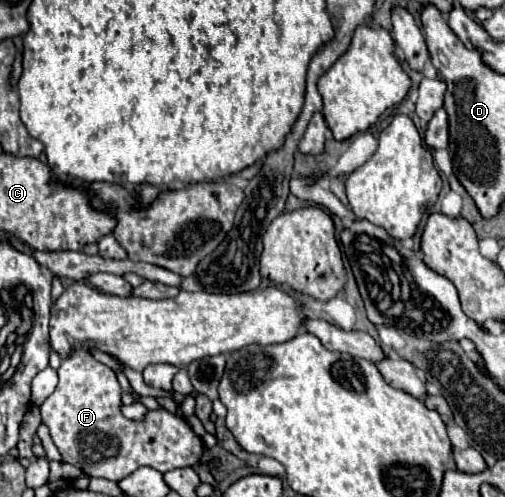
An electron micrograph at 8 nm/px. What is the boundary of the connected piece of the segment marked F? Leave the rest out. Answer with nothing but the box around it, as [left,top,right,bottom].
[40,350,206,481]

